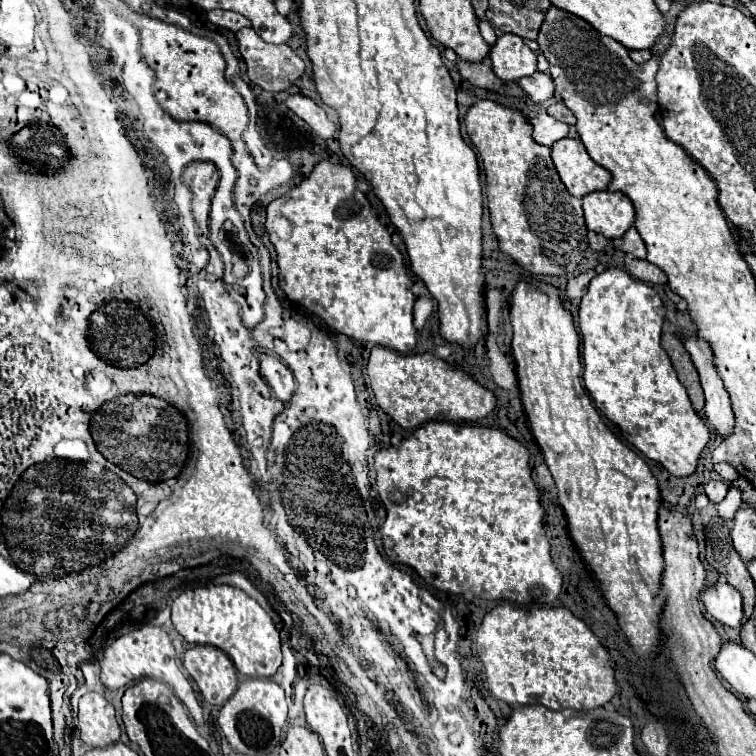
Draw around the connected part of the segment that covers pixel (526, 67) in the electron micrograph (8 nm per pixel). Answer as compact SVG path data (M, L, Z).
M504 33L490 49L492 69L504 81L518 81L536 73L536 53L518 35Z

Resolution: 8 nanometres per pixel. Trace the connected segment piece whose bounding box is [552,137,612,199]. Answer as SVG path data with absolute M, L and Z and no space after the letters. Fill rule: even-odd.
M566 137L552 145L552 161L570 195L578 199L592 191L606 189L612 181L610 171L592 161L580 139Z

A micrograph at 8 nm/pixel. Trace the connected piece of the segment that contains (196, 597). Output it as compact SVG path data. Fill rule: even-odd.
M210 585L184 591L172 603L172 623L188 643L222 649L242 675L272 677L282 665L280 635L272 617L238 587Z

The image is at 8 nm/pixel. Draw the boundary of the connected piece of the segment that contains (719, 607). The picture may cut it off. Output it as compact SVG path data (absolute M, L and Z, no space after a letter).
M720 579L714 587L708 587L702 597L706 611L732 629L740 629L744 625L744 609L742 609L742 595L726 581Z

